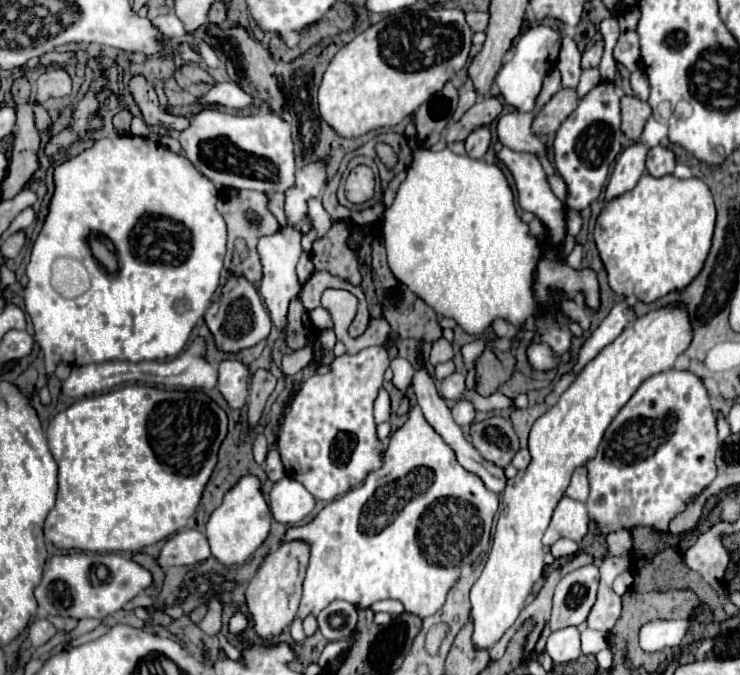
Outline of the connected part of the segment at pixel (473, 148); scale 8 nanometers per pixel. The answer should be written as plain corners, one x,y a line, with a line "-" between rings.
480,126
478,130
474,130
468,138
466,138
466,152
470,158
484,158
486,150
490,148
490,140
492,140
492,134
490,134
490,128
488,126

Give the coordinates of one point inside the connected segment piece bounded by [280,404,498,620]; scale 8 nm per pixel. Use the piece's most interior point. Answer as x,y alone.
409,548

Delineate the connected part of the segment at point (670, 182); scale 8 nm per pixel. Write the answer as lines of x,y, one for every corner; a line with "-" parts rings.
644,174
626,194
610,200
596,220
594,240
608,272
610,288
620,296
636,296
644,304
674,290
684,290
702,270
714,234
716,208
700,178
654,178

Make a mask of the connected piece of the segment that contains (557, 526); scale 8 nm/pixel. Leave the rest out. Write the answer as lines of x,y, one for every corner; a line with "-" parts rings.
564,496
552,516
552,522
544,534
544,546
552,546
560,538
570,538
580,542
588,532
588,512
586,506
578,500

